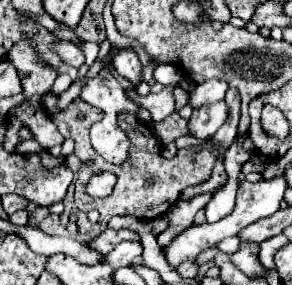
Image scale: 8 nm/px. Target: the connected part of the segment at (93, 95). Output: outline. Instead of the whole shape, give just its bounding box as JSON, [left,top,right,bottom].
[80,47,136,117]

